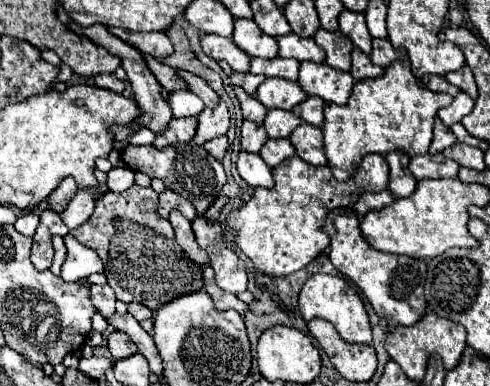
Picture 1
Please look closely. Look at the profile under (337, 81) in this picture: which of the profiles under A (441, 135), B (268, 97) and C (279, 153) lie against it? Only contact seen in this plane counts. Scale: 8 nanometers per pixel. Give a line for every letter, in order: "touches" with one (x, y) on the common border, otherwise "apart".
A: apart
B: touches (302, 88)
C: apart

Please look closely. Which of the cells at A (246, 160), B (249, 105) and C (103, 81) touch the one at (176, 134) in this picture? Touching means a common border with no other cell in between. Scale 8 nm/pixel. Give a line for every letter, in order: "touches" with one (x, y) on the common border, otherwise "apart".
A: apart
B: apart
C: apart

